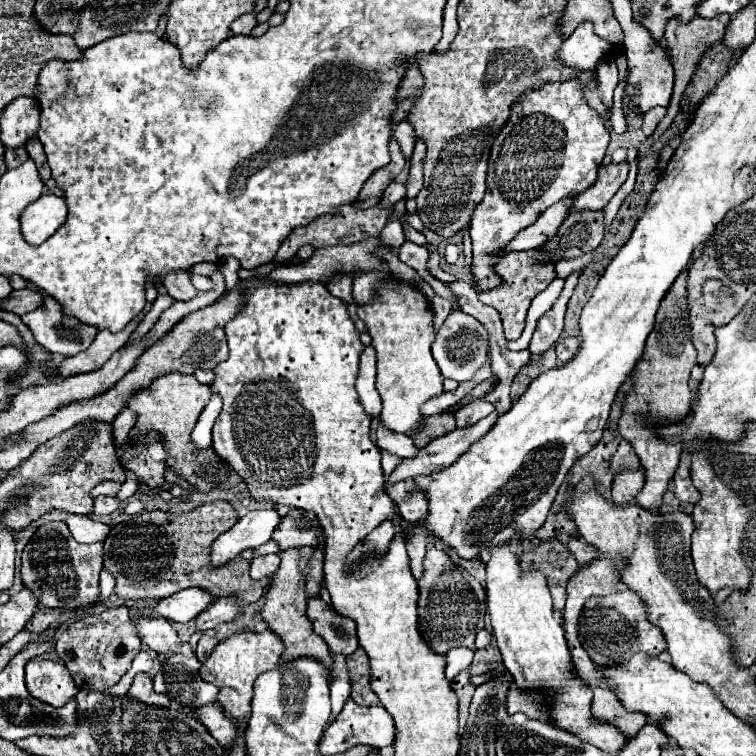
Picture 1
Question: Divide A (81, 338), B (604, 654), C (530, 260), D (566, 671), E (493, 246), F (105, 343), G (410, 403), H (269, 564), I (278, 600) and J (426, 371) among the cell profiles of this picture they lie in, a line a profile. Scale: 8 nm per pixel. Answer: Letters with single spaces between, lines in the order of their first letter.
A
B
C
D
E
F
G J
H
I

